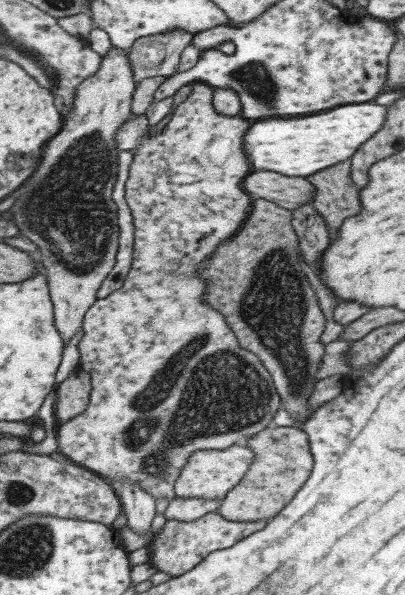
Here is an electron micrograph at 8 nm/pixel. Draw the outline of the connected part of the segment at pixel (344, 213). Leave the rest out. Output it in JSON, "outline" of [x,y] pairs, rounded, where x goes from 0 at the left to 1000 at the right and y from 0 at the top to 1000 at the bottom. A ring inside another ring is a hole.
{"outline":[[[864,267],[790,284],[790,289],[758,297],[780,319],[765,341],[798,371],[805,371],[815,392],[830,392],[830,385],[844,378],[844,368],[889,358],[884,318],[869,311],[859,291]]]}

